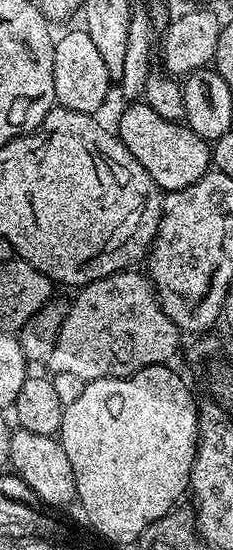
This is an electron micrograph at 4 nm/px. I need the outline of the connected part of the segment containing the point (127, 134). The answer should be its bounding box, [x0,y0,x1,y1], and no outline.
[117,103,212,190]

